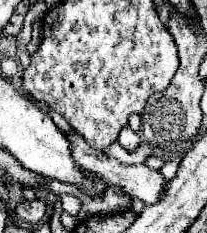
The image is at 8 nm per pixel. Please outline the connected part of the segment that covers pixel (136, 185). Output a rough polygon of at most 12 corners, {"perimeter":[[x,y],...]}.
{"perimeter":[[70,133],[74,161],[104,183],[154,205],[168,181],[158,169],[124,165]]}

